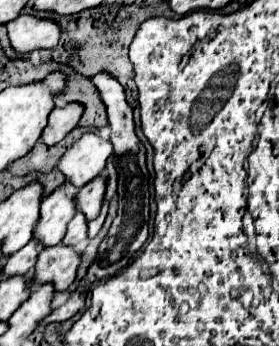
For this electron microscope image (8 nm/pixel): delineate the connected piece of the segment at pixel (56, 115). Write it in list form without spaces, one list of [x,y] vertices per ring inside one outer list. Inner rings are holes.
[[[66,103],[64,107],[52,111],[48,117],[48,125],[42,133],[42,141],[46,145],[56,145],[58,141],[62,141],[78,125],[82,113],[84,113],[82,103]]]

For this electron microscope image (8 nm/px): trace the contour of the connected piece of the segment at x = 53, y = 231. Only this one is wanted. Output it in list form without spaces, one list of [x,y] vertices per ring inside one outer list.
[[[70,181],[56,187],[44,201],[40,209],[40,225],[36,225],[34,237],[40,237],[42,245],[58,245],[66,233],[70,219],[76,213],[76,193],[70,195]]]

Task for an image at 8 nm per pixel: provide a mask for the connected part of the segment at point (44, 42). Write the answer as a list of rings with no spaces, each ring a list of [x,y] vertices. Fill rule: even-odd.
[[[20,15],[6,27],[12,47],[20,53],[28,53],[40,47],[56,47],[62,35],[62,29],[56,21],[36,15]]]

